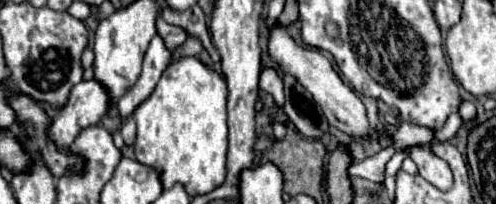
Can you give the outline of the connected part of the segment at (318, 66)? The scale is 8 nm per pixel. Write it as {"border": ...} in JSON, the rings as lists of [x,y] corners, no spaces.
{"border":[[[275,25],[271,31],[269,31],[269,39],[267,39],[267,45],[269,45],[269,53],[271,53],[271,59],[281,67],[283,73],[289,73],[289,75],[295,75],[299,79],[299,83],[309,91],[313,93],[315,101],[319,103],[319,107],[323,109],[329,125],[337,127],[339,131],[355,137],[355,139],[361,139],[361,137],[367,137],[371,133],[371,125],[369,125],[369,119],[367,119],[367,111],[365,111],[365,105],[363,101],[355,95],[355,91],[351,87],[347,87],[343,83],[343,79],[339,77],[339,73],[333,69],[333,65],[329,63],[329,59],[319,53],[317,49],[307,49],[307,47],[299,47],[289,35],[287,31],[281,27],[281,25]]]}

